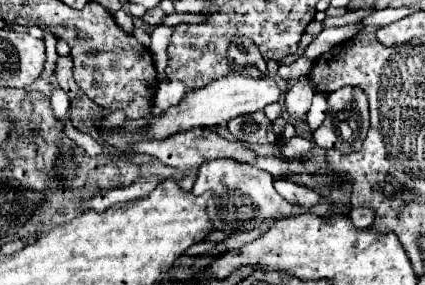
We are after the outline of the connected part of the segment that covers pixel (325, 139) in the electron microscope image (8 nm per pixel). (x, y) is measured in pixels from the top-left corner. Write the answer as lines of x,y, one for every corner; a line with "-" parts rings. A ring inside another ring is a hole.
339,88
335,92
331,92
327,96
327,104
329,104
329,112
325,122
313,132
313,142
323,148
323,150
339,150
341,154
349,154
349,152
359,152
363,146
363,140
367,136
367,128
369,128
369,106
367,106
367,98
365,92
361,92
359,88

